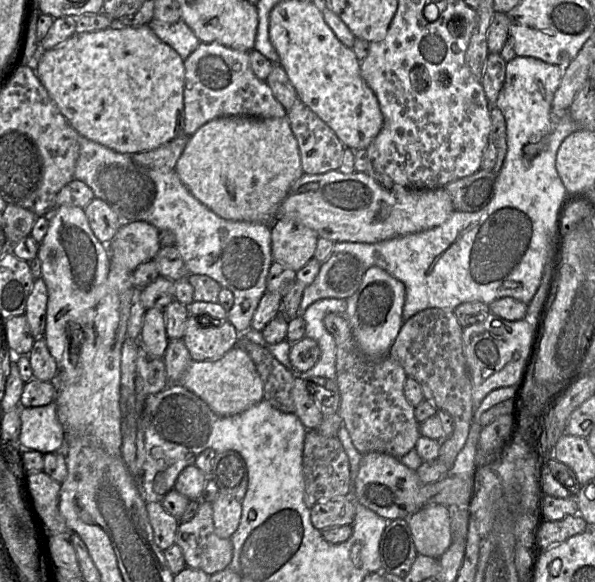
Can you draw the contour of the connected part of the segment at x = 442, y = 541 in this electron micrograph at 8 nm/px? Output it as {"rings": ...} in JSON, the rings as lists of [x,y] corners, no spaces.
{"rings":[[[429,504],[414,513],[407,523],[420,555],[439,559],[452,542],[450,509],[443,504]]]}

